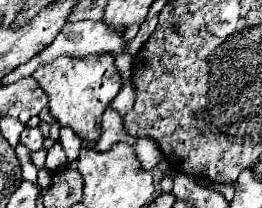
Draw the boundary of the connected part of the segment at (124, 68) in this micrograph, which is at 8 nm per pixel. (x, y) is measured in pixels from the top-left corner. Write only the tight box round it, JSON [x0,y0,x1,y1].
[114,54,132,84]

